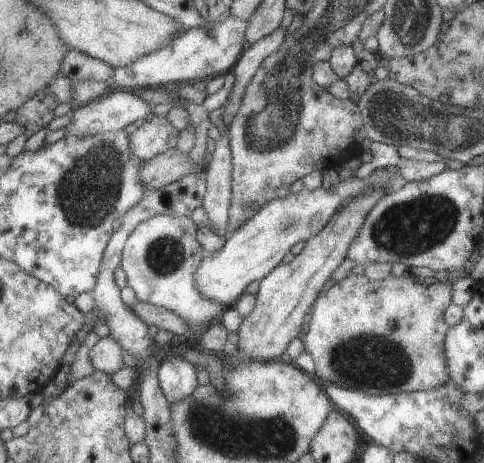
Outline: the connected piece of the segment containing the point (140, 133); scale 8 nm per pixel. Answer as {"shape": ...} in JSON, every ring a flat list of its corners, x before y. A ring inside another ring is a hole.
{"shape":[[150,115,142,125,127,135,130,155,136,161,146,161,166,149,174,148,178,132,166,118]]}

